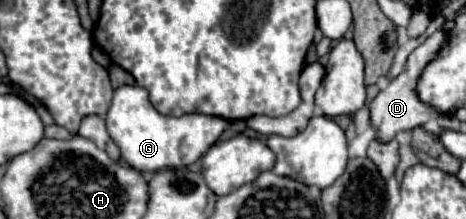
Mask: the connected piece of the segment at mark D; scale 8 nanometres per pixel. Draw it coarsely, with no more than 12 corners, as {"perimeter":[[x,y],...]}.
{"perimeter":[[444,32],[416,48],[406,70],[370,102],[378,142],[424,126],[436,110],[418,102],[414,82]]}

